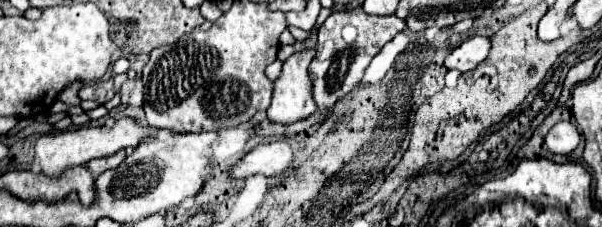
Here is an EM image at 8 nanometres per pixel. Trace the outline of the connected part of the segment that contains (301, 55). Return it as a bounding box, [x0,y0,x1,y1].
[268,48,316,124]

